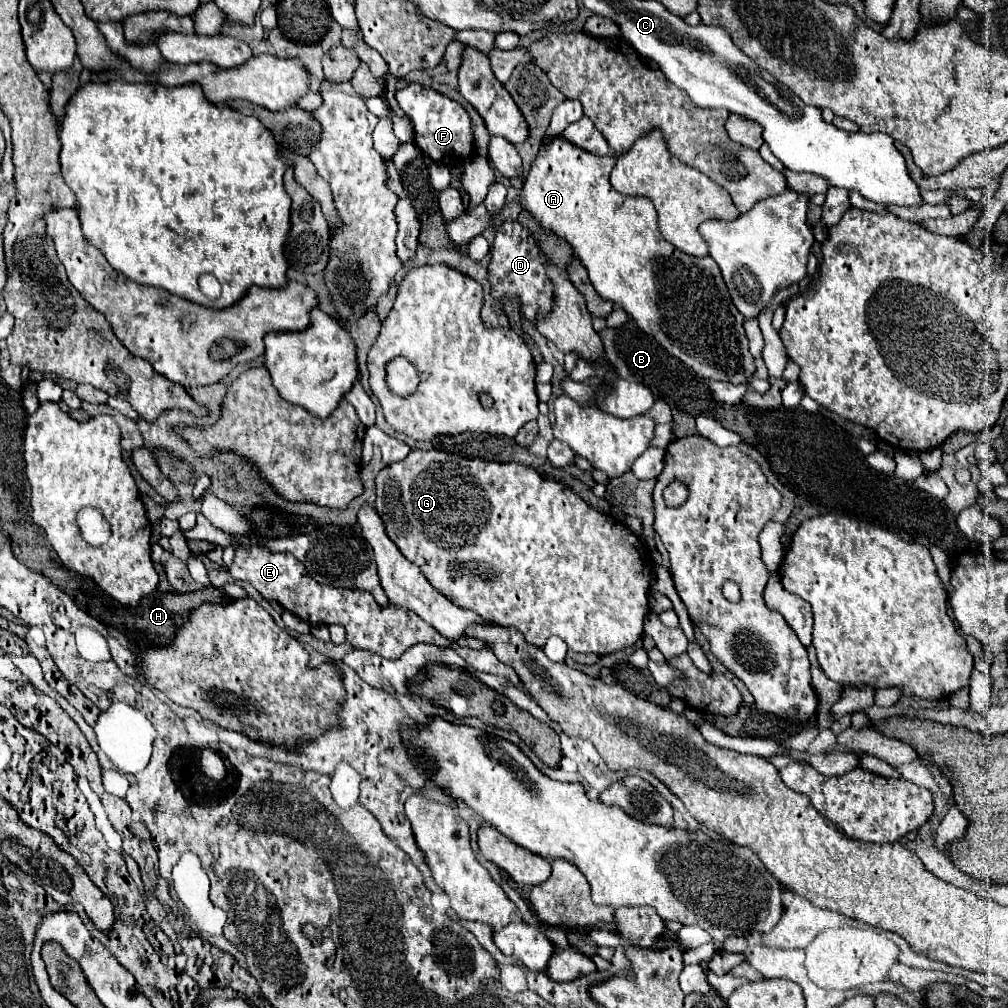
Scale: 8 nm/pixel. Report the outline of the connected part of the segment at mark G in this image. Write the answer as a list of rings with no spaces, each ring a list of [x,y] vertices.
[[[433,448],[433,450],[411,450],[409,456],[407,456],[403,462],[387,464],[387,466],[377,474],[377,478],[375,478],[375,490],[377,490],[377,514],[379,514],[379,518],[383,520],[383,526],[385,526],[387,536],[395,542],[395,546],[401,550],[401,554],[403,554],[411,564],[419,566],[421,572],[425,574],[425,578],[429,580],[429,584],[431,584],[435,590],[439,590],[445,598],[449,598],[453,604],[457,604],[459,608],[473,610],[473,612],[477,612],[479,616],[483,616],[485,620],[491,620],[491,622],[495,622],[495,624],[511,626],[511,628],[519,630],[519,632],[523,634],[523,638],[525,638],[527,644],[533,644],[533,646],[539,646],[539,648],[545,646],[545,642],[547,642],[549,636],[559,636],[559,638],[563,638],[563,640],[567,642],[567,646],[569,646],[573,652],[581,652],[581,654],[589,654],[589,652],[591,652],[591,654],[597,654],[597,656],[605,656],[605,654],[623,650],[623,648],[627,648],[627,646],[633,646],[633,644],[641,638],[641,634],[643,634],[643,618],[645,618],[647,612],[649,612],[649,598],[647,598],[647,596],[649,596],[649,580],[651,580],[651,566],[653,566],[653,564],[651,564],[649,552],[645,552],[645,550],[641,548],[639,538],[637,538],[633,532],[629,532],[623,524],[611,522],[611,520],[615,520],[615,518],[609,518],[609,516],[597,512],[595,508],[591,508],[583,498],[579,498],[579,496],[577,496],[569,486],[565,486],[563,482],[555,482],[555,480],[543,478],[535,468],[525,466],[525,464],[519,464],[519,462],[487,462],[487,460],[481,460],[481,458],[465,458],[465,456],[449,454],[449,452],[435,450],[435,448]]]

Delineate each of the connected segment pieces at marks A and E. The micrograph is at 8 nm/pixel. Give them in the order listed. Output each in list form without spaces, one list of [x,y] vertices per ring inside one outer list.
[[[555,138],[547,148],[539,150],[523,184],[521,204],[535,216],[535,220],[539,220],[541,226],[563,236],[573,246],[575,254],[583,260],[583,266],[589,270],[589,280],[595,284],[595,290],[605,300],[621,306],[637,326],[645,334],[653,336],[671,356],[679,358],[701,378],[747,384],[755,374],[755,360],[749,352],[749,340],[743,330],[745,320],[729,298],[719,266],[709,256],[693,258],[665,242],[651,202],[641,196],[619,196],[619,192],[615,192],[609,182],[613,166],[613,156],[595,156],[575,148],[563,138]]]
[[[251,544],[249,548],[235,548],[235,560],[229,568],[229,576],[233,580],[249,582],[263,598],[277,600],[285,610],[301,618],[303,622],[311,626],[329,626],[329,624],[341,624],[345,628],[345,640],[353,648],[371,650],[387,660],[399,658],[407,648],[423,642],[423,644],[435,644],[441,648],[453,648],[467,664],[471,664],[479,672],[495,674],[507,678],[513,686],[519,690],[523,688],[523,682],[519,680],[517,672],[511,670],[511,666],[505,666],[497,660],[497,656],[491,650],[473,650],[467,646],[461,646],[459,642],[447,640],[443,634],[435,632],[425,620],[419,620],[415,612],[401,608],[397,604],[389,604],[389,608],[375,604],[373,596],[363,590],[341,590],[333,586],[317,584],[307,568],[287,552],[271,552],[263,544]]]

